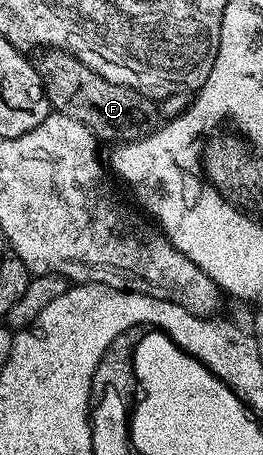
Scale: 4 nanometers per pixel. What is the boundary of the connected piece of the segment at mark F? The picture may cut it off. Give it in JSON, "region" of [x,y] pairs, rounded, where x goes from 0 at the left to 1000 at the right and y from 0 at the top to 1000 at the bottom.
{"region":[[[175,110],[163,116],[160,134],[141,134],[137,147],[160,174],[160,196],[190,218],[202,244],[289,259],[289,268],[346,284],[357,297],[392,310],[525,308],[586,288],[593,229],[574,213],[487,189],[411,180],[411,171],[365,163],[365,154],[319,145],[319,136],[304,136],[259,114]]]}

